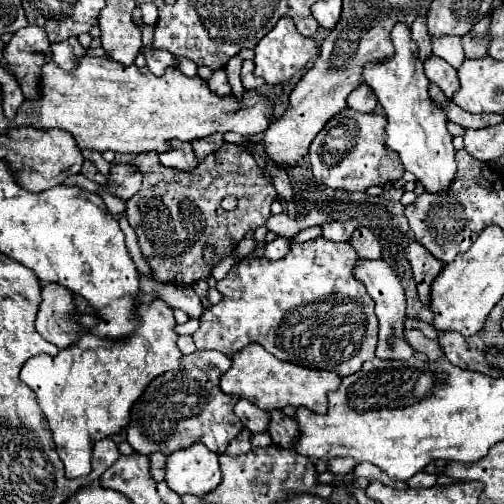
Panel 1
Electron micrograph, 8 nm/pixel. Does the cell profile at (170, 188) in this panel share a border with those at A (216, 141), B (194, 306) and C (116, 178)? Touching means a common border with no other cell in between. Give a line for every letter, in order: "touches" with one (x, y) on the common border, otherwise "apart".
A: touches (212, 153)
B: touches (170, 284)
C: touches (140, 183)

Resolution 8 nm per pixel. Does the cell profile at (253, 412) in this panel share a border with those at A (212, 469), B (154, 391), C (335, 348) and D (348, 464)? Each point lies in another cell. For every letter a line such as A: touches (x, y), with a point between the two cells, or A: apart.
A: apart
B: touches (236, 415)
C: apart
D: apart

